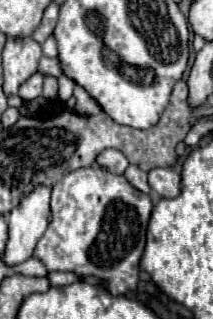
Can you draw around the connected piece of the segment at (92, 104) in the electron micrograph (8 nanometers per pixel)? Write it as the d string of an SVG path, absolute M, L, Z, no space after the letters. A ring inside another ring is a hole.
M75 84L75 92L73 96L77 98L77 104L75 104L75 112L81 112L81 114L99 114L101 112L101 106L79 86Z

